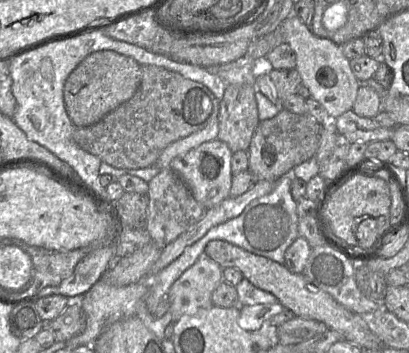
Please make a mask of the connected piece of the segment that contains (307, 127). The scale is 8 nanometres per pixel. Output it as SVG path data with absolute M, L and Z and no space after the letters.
M281 109L273 118L260 121L251 140L248 170L256 181L277 181L291 174L297 165L314 158L318 151L323 126L308 114L299 115Z

